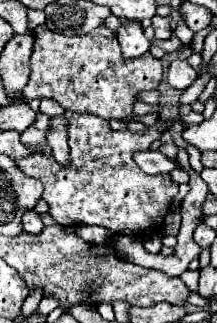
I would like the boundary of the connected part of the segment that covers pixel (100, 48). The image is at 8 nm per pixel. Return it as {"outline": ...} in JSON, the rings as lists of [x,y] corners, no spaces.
{"outline":[[[45,25],[37,27],[37,37],[35,37],[35,47],[31,55],[31,77],[27,87],[23,89],[23,95],[27,101],[31,99],[55,99],[63,109],[77,111],[77,113],[93,113],[105,121],[109,119],[127,119],[133,115],[133,103],[135,95],[145,89],[157,89],[161,81],[161,63],[159,59],[153,59],[151,53],[145,53],[137,59],[125,59],[121,55],[119,43],[115,35],[107,27],[97,27],[87,35],[61,35]]]}

